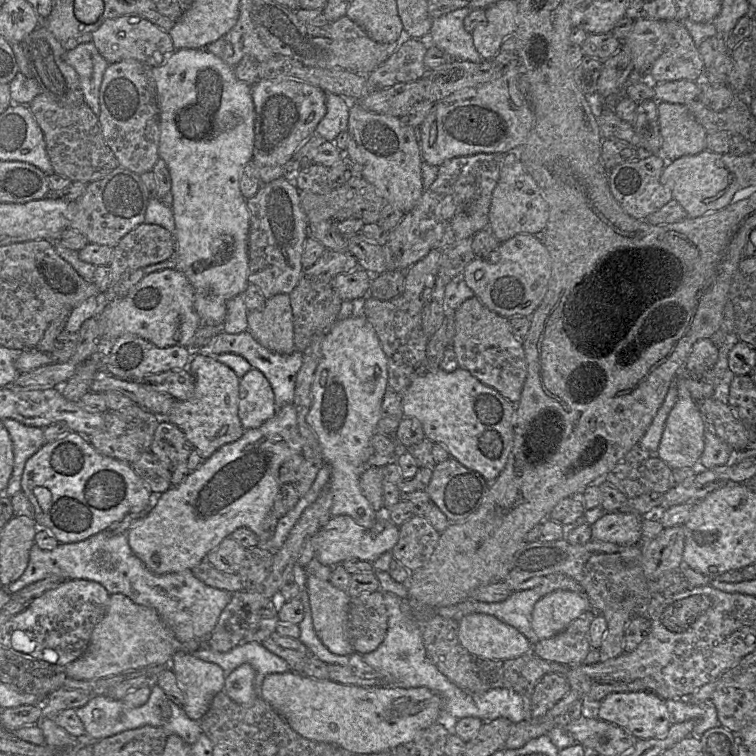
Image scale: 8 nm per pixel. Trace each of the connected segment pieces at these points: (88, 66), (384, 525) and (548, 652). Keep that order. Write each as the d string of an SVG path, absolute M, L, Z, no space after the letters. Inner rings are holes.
M93 41L67 50L65 60L77 72L85 103L98 116L100 114L100 88L109 65L108 61L99 53Z
M385 507L376 511L374 526L366 528L347 514L332 517L317 533L316 558L324 565L334 567L352 558L377 560L387 551L392 551L399 539L399 526L389 517Z
M593 609L585 611L561 633L535 643L532 651L544 660L567 666L584 664L592 649L589 643L589 628L596 613Z

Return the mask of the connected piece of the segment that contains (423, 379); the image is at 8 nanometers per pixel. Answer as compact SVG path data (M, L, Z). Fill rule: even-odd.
M461 367L453 372L442 368L429 369L419 374L403 393L404 416L416 417L424 427L425 437L434 443L445 444L451 457L465 467L479 472L487 480L497 478L513 448L515 407L516 403Z

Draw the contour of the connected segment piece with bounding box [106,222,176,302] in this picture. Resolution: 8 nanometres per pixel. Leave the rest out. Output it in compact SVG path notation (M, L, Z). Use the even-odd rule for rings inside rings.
M142 223L126 234L113 250L110 267L113 272L111 286L106 293L107 302L116 299L115 286L127 270L164 262L176 251L176 240L170 231L157 224Z

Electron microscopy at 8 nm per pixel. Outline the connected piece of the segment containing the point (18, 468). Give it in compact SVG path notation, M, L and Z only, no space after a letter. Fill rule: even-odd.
M4 419L2 422L13 443L13 471L4 491L8 497L12 497L21 491L21 479L27 460L46 442L42 428L27 426L14 419Z

